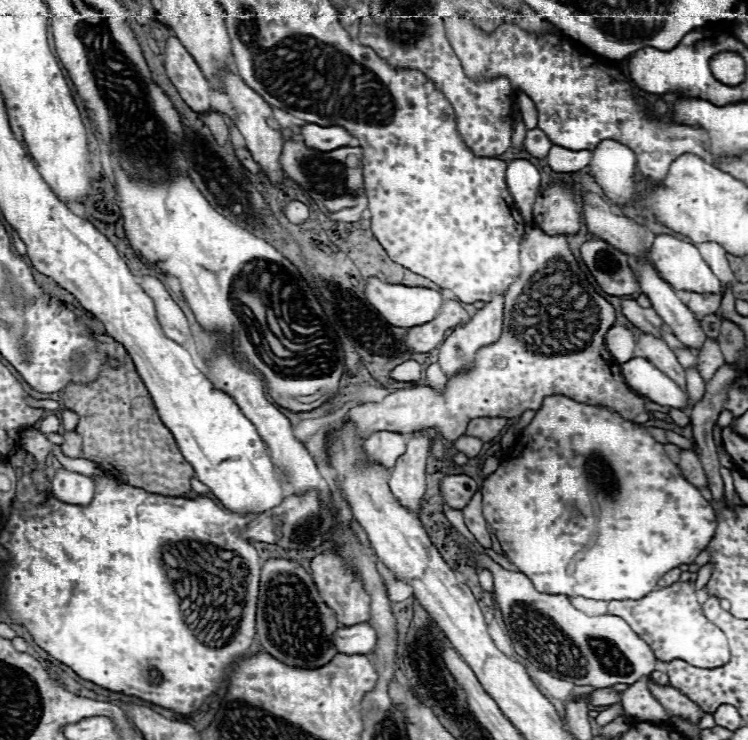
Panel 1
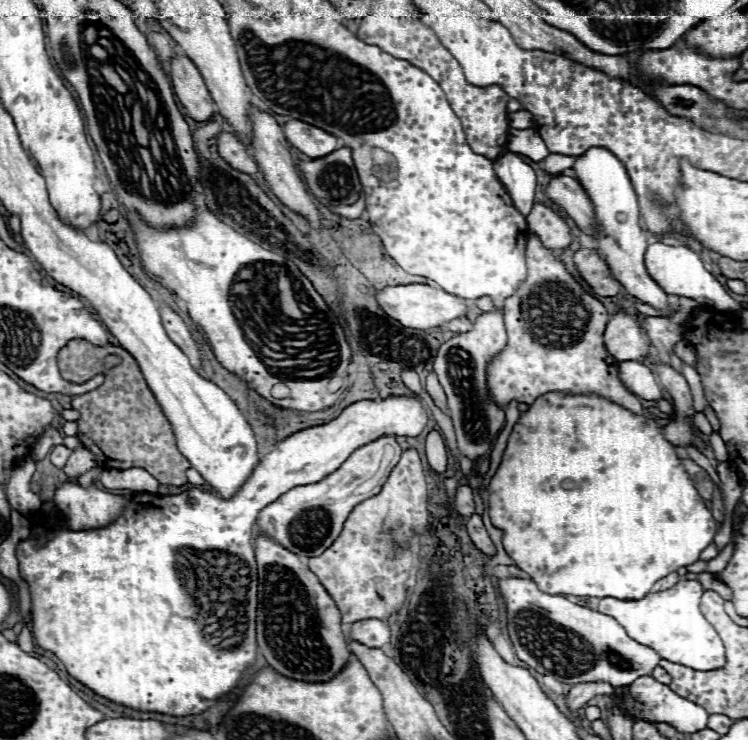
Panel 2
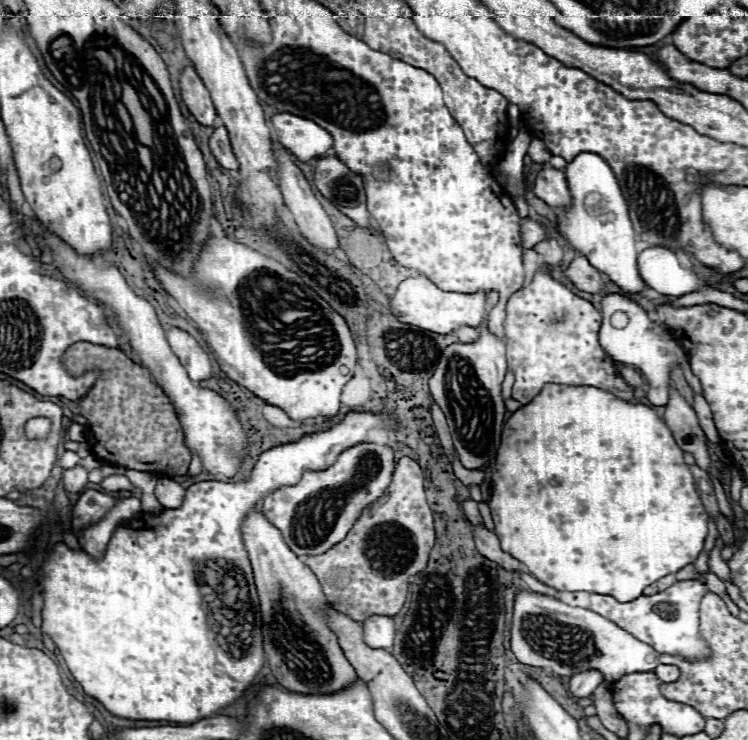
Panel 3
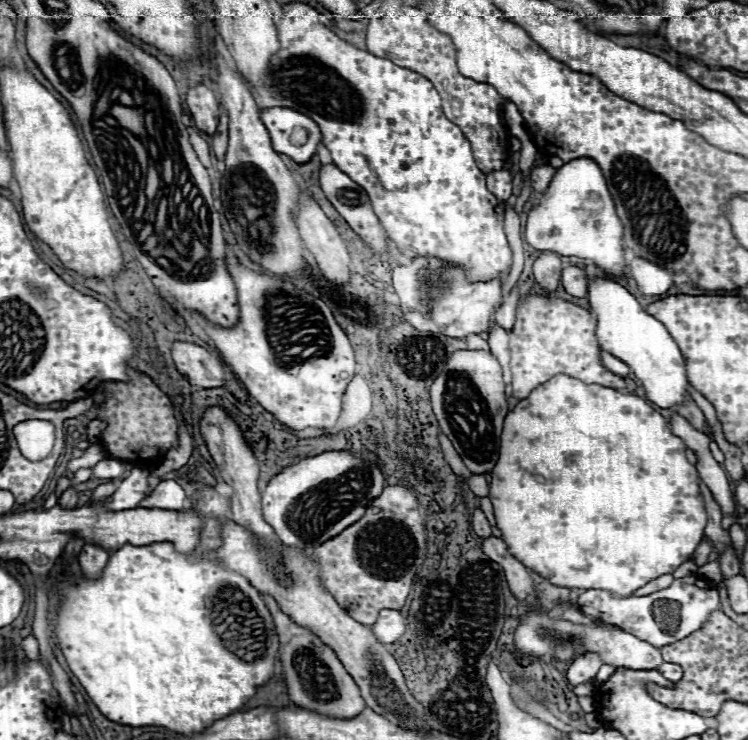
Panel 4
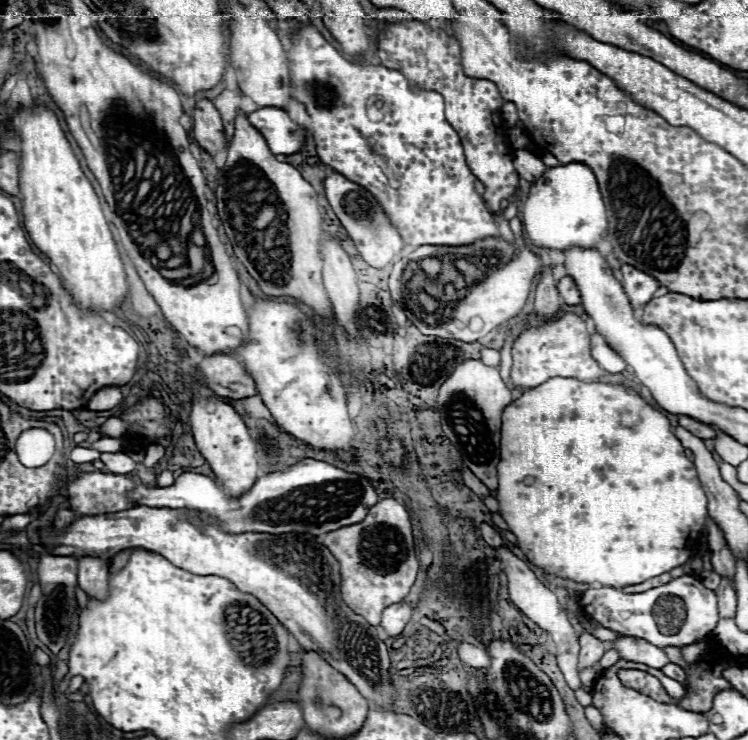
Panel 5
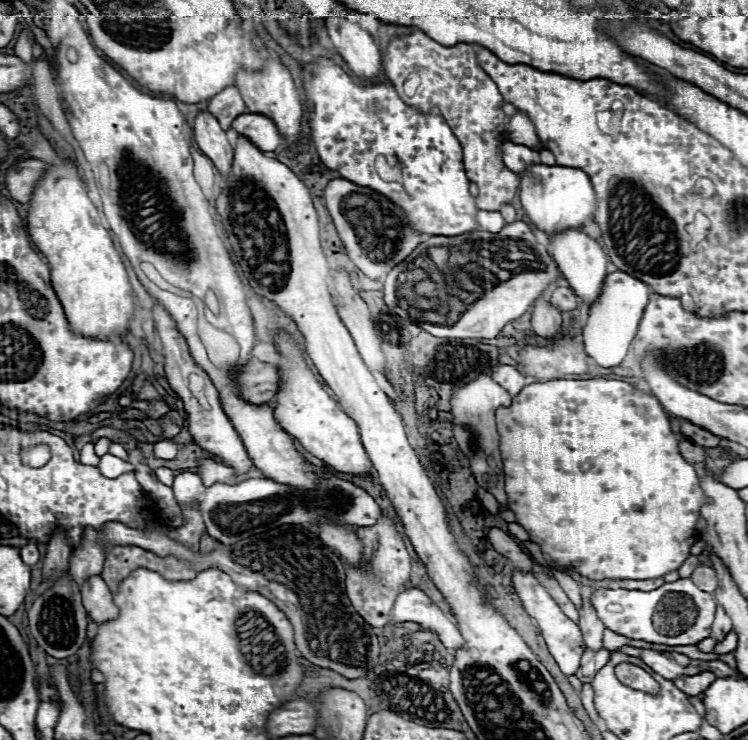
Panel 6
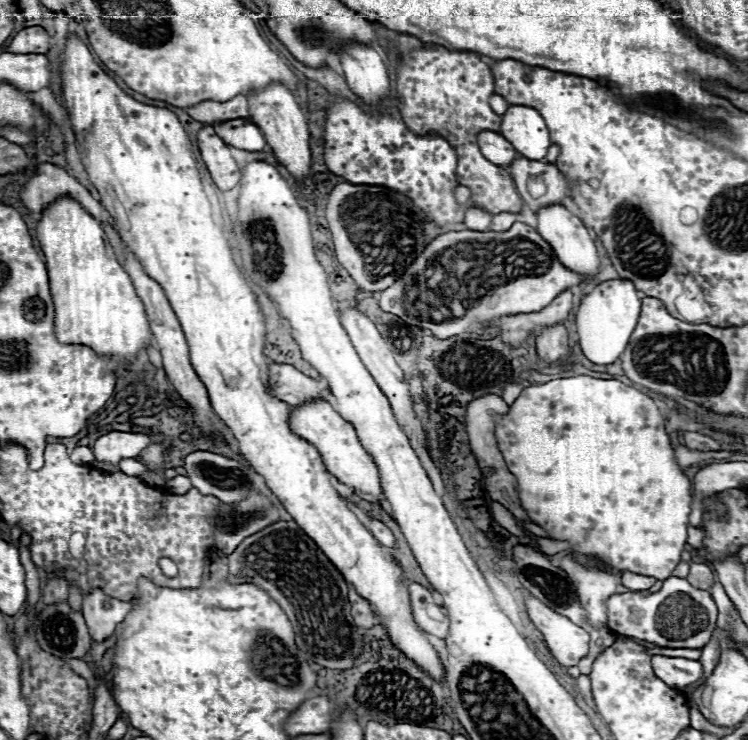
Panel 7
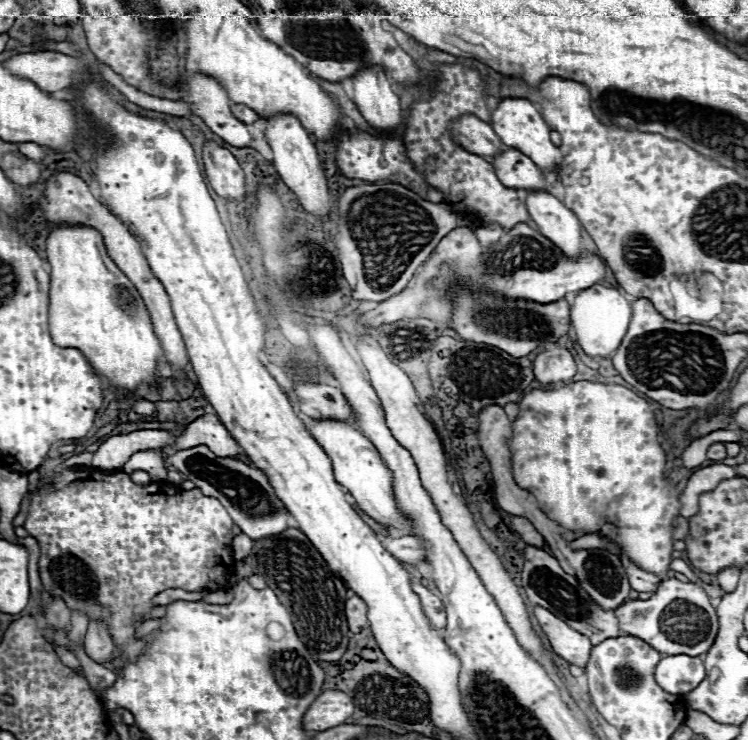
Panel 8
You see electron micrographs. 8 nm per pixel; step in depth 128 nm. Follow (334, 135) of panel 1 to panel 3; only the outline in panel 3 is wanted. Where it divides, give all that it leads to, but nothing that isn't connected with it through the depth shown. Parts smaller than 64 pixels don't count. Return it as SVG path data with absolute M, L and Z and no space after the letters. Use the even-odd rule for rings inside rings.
M276 114L272 124L276 126L278 142L302 162L320 158L332 148L332 136L312 120L294 114Z

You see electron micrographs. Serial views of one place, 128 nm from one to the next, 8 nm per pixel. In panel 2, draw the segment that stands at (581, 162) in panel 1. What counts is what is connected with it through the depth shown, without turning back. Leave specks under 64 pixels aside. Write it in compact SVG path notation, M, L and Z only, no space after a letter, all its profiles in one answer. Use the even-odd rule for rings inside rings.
M552 152L552 154L548 154L548 156L544 158L542 164L544 164L544 170L546 170L546 172L558 174L558 172L564 172L564 170L572 168L574 162L576 162L574 156L566 156L566 154L556 154L556 152Z

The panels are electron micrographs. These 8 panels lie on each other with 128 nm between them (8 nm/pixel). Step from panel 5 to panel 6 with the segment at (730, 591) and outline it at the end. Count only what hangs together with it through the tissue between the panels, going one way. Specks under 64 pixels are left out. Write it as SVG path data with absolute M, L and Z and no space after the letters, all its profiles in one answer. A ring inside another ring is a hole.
M718 606L718 612L716 612L716 618L714 618L714 624L712 624L712 638L716 638L718 642L724 640L724 636L732 630L732 624L730 624L730 616L726 616L726 610L722 606Z

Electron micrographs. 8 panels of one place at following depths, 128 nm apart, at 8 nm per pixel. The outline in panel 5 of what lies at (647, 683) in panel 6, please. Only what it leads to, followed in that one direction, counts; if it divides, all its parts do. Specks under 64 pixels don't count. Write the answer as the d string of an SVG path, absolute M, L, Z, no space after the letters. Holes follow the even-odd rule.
M620 670L618 676L620 676L622 684L628 686L628 688L634 688L634 690L638 690L642 694L648 694L654 700L660 700L660 702L668 702L668 704L674 702L666 694L662 684L654 676L648 676L648 672L642 672L642 670Z

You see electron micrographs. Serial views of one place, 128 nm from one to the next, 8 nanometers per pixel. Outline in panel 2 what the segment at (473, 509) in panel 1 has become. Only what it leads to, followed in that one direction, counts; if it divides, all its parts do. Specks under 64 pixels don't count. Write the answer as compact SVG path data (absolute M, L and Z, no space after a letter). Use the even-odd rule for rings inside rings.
M474 514L474 516L470 516L470 518L466 520L466 530L468 530L472 542L476 544L476 548L478 548L480 552L484 552L484 554L488 554L488 556L494 556L494 554L496 554L496 546L492 544L492 540L490 540L490 536L488 536L484 524L482 524L482 518L480 518L478 514Z

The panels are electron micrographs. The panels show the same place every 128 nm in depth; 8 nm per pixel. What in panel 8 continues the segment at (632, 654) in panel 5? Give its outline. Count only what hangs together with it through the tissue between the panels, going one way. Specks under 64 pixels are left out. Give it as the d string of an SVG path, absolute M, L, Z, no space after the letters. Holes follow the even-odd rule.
M664 656L656 666L656 682L670 694L684 696L704 680L704 664L698 656Z

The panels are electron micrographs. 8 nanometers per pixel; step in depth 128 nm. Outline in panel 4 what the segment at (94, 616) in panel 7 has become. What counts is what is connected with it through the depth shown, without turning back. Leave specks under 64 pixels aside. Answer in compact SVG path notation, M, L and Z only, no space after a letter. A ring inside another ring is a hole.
M84 544L78 560L80 560L80 568L88 574L88 576L100 576L102 568L108 562L108 552L98 546L98 544Z

